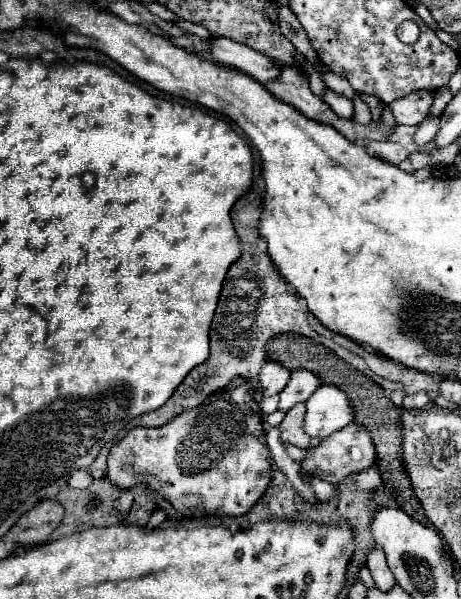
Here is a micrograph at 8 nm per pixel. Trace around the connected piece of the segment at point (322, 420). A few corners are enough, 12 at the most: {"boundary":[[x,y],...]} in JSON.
{"boundary":[[321,385],[307,399],[303,431],[325,439],[353,421],[347,395]]}

